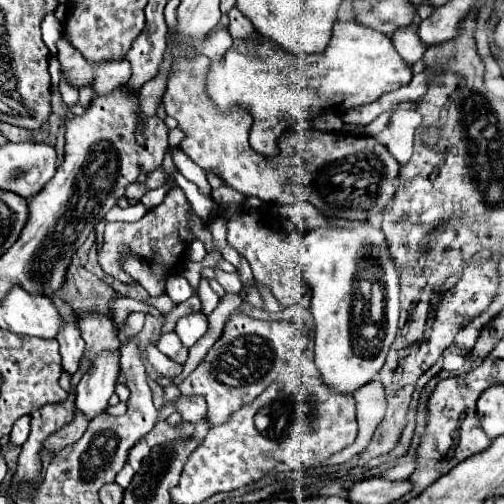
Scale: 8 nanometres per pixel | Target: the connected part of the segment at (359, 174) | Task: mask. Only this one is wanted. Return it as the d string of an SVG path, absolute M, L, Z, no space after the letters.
M204 55L194 61L180 59L164 93L166 115L174 117L178 127L186 133L180 149L196 165L204 171L216 169L226 185L244 195L254 195L278 205L308 201L330 219L366 221L370 215L388 207L396 191L400 165L372 135L350 135L344 131L320 131L318 135L314 129L304 133L288 131L278 139L280 155L274 159L262 159L262 155L252 151L248 145L252 115L242 111L242 107L234 107L230 113L222 115L206 95L208 67L210 59Z

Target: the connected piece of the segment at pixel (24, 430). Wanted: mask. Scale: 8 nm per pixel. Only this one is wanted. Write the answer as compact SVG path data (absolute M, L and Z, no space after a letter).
M24 415L24 417L20 417L20 419L14 423L12 433L10 433L10 443L22 447L24 441L26 441L26 437L28 437L28 431L30 431L30 417Z

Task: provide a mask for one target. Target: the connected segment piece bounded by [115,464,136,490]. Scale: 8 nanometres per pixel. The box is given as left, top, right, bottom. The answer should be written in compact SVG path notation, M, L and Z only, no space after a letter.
M125 464L122 470L116 475L115 482L125 490L130 484L135 471L129 464Z

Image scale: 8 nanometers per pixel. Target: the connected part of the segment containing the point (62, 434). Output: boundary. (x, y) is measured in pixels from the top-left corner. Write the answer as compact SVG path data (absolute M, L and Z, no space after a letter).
M76 408L74 419L69 424L62 427L62 429L53 433L44 442L44 449L48 451L48 453L54 453L54 455L56 455L56 453L62 451L64 447L76 443L76 441L82 437L82 433L86 431L88 424L89 420Z

